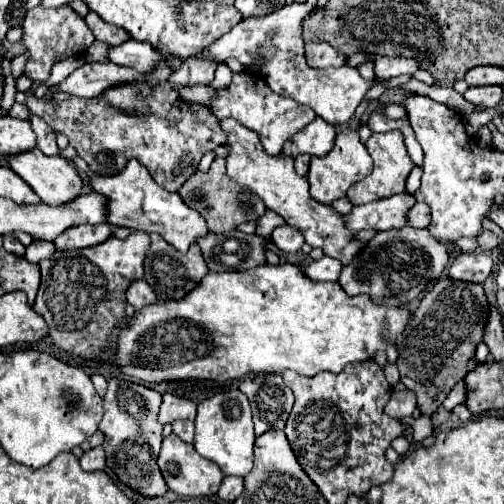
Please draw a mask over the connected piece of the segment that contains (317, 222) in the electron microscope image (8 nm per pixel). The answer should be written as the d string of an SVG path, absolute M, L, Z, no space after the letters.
M224 118L220 120L220 126L226 134L226 142L222 144L228 150L226 162L228 162L228 174L234 182L250 188L260 196L260 200L266 204L266 208L280 214L290 226L298 228L304 236L304 240L312 248L322 248L326 256L338 258L342 264L350 264L352 256L364 246L354 238L352 232L344 228L342 216L334 212L330 206L320 204L314 200L308 192L308 180L304 176L298 176L294 170L294 158L292 156L270 156L264 152L264 146L260 142L260 136L252 132L250 128L244 128L238 120Z

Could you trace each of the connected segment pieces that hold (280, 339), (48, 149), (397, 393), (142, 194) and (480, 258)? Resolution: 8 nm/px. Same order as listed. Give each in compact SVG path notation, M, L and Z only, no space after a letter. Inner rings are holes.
M284 264L284 266L256 266L252 270L230 270L230 272L210 272L204 282L200 282L200 288L190 292L186 300L178 302L162 302L162 304L152 304L140 312L134 314L130 326L120 332L118 336L118 348L116 348L116 364L126 376L132 376L142 382L164 382L164 380L190 380L190 378L200 378L200 380L216 380L216 382L226 382L234 378L242 378L248 372L254 374L282 374L284 370L294 370L302 376L316 376L318 372L340 372L346 364L350 362L366 362L374 360L378 350L384 350L388 346L396 346L396 338L406 332L408 324L412 320L412 312L406 306L378 306L372 302L370 296L348 296L344 288L338 282L318 282L312 280L304 274L304 270L296 264Z
M30 114L30 124L32 124L32 130L34 134L38 136L38 148L48 154L48 156L56 156L60 154L60 148L56 144L56 138L54 138L54 132L52 128L36 114Z
M394 390L392 392L392 398L390 402L386 404L384 412L396 420L402 420L402 418L408 418L416 412L418 404L416 404L416 396L414 392L410 390Z
M130 160L124 172L120 172L120 176L92 176L90 186L94 192L108 196L110 200L108 222L114 226L156 232L180 252L188 252L190 244L194 244L200 236L208 234L204 216L198 210L190 208L182 200L182 196L178 196L176 192L168 192L162 186L158 186L152 180L152 174L148 172L148 168L140 166L138 160Z
M462 252L448 268L448 276L464 282L484 282L492 272L492 256L488 252Z

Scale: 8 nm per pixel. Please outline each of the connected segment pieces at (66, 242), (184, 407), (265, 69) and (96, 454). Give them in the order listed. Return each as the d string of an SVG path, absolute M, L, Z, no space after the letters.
M110 224L76 226L76 228L70 228L70 232L62 232L54 240L54 246L56 246L56 250L80 250L80 248L102 244L110 236L112 236Z
M170 392L164 394L164 400L162 400L162 406L160 406L160 414L158 414L158 422L160 424L170 424L178 418L188 418L188 420L194 420L196 416L196 404L188 398L180 398L180 396L174 396Z
M294 2L268 16L244 18L240 24L236 24L236 28L232 28L232 32L224 34L210 48L206 48L200 54L200 58L212 60L216 64L224 64L228 58L236 58L244 66L260 60L262 62L260 74L266 78L268 86L276 94L294 98L296 102L310 106L320 118L324 118L330 124L344 124L354 116L358 104L362 102L366 92L374 86L374 80L362 78L358 68L348 64L324 70L310 68L304 58L304 42L300 40L300 30L298 30L306 14L308 8L304 4Z
M96 446L88 452L84 452L84 456L80 458L80 466L88 472L94 472L94 470L104 470L106 466L106 452L102 446Z

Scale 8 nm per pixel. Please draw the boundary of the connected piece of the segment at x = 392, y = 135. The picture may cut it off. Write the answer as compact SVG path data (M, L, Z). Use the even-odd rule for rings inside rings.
M390 130L384 134L372 134L366 142L366 148L374 160L374 170L360 182L356 182L350 190L348 190L348 198L354 204L366 204L378 198L388 198L394 194L402 194L404 186L406 186L406 178L414 168L412 158L406 152L406 144L404 144L404 136L400 134L400 130Z

